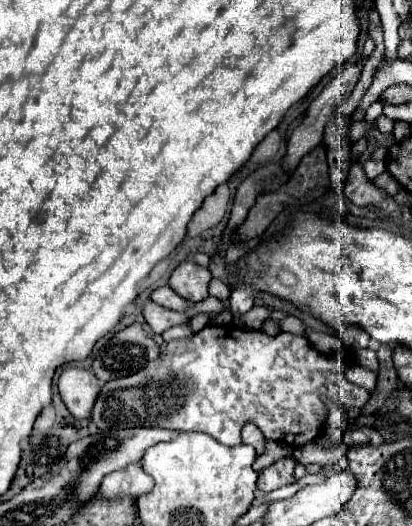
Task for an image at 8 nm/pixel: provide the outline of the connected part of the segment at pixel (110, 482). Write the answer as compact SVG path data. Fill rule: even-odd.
M133 464L133 468L125 468L125 472L113 472L105 476L99 492L107 500L127 496L135 502L137 496L151 492L151 488L153 488L153 478L143 472L141 464Z

